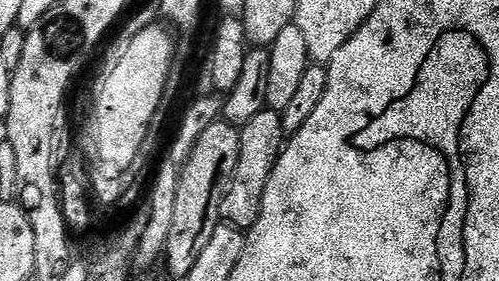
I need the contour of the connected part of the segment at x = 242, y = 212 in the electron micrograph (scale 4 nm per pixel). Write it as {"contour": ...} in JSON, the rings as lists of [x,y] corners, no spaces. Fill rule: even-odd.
{"contour":[[[264,109],[243,126],[239,132],[239,156],[235,172],[219,200],[219,218],[228,227],[249,229],[261,213],[265,185],[273,173],[279,153],[285,146],[283,116],[278,111]]]}

